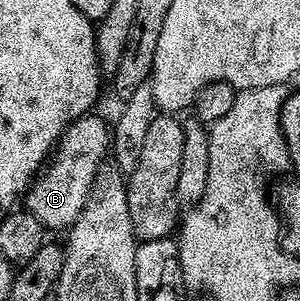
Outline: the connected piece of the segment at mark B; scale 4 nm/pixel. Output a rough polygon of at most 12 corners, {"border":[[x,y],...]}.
{"border":[[92,112],[69,127],[31,183],[25,209],[48,231],[66,231],[83,211],[109,126]]}

